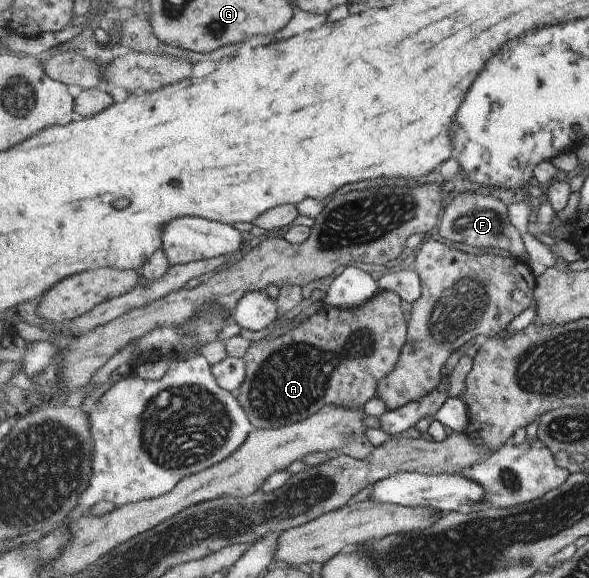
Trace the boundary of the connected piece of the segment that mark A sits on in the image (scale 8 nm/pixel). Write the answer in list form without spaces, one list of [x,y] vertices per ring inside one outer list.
[[[394,291],[380,292],[364,306],[344,310],[324,305],[304,323],[276,338],[256,341],[244,355],[247,377],[237,390],[238,400],[257,429],[278,428],[311,417],[323,406],[363,408],[378,393],[378,385],[399,363],[408,340],[408,322],[403,313],[403,298]]]

